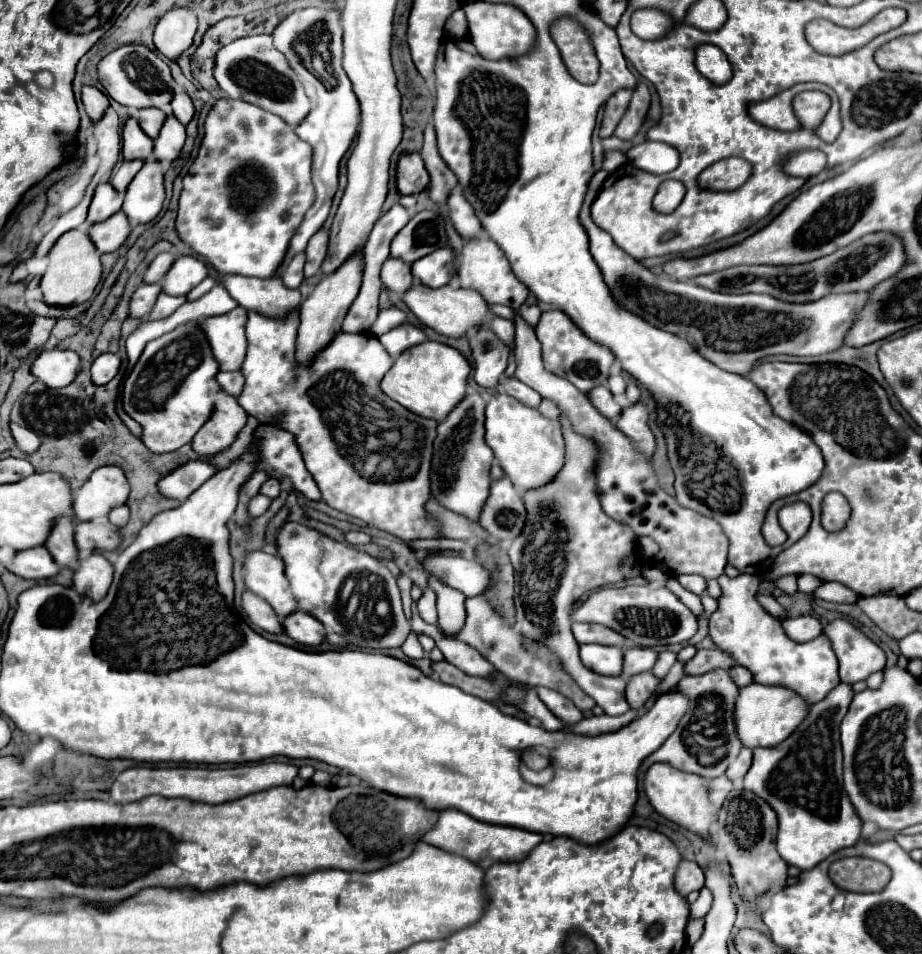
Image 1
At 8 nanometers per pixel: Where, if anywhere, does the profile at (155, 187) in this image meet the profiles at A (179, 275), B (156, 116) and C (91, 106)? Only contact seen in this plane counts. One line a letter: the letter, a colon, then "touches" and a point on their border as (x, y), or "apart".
A: apart
B: apart
C: apart

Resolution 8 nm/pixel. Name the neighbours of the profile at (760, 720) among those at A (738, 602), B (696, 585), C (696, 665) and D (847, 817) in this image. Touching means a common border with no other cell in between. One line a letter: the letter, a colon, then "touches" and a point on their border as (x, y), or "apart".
A: touches (785, 687)
B: apart
C: apart
D: touches (789, 734)

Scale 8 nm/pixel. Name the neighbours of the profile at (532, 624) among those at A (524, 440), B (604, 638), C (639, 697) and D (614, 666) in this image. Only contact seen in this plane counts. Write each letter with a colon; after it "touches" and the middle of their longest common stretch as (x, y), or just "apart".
A: touches (562, 460)
B: touches (573, 634)
C: touches (625, 696)
D: touches (590, 669)

